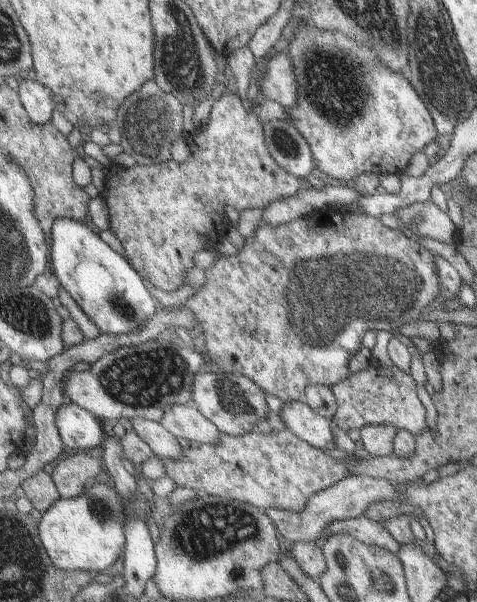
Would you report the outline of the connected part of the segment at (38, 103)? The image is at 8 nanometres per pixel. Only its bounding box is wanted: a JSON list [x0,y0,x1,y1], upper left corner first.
[18,79,57,124]

